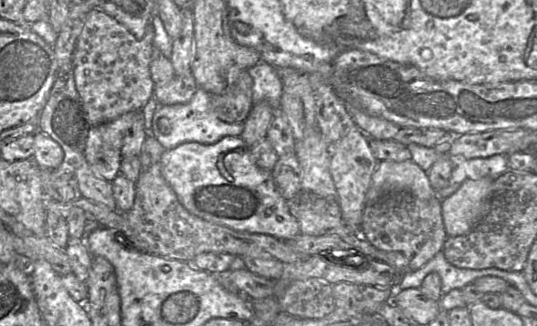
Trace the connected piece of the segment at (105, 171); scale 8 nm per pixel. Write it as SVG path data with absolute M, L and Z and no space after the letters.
M137 111L97 126L92 126L86 140L86 161L101 178L112 182L120 174L123 137L136 118Z

